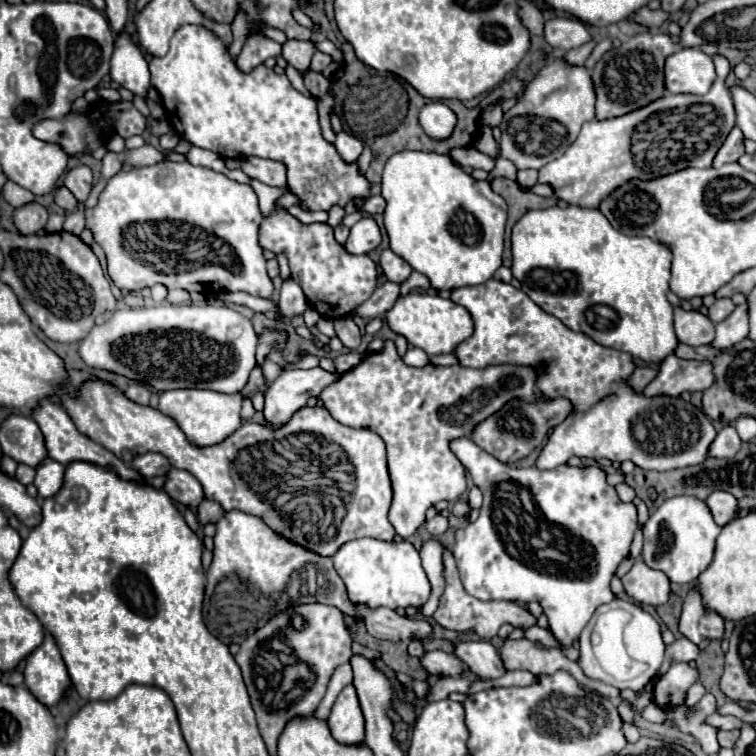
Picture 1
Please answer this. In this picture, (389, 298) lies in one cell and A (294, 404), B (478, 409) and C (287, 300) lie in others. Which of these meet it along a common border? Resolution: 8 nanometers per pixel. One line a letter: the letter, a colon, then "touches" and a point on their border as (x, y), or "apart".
A: apart
B: apart
C: apart

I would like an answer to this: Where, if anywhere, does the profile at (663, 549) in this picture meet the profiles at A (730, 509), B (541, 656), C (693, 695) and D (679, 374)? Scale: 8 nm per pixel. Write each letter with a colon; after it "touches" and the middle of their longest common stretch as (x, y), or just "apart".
A: touches (711, 514)
B: apart
C: apart
D: apart

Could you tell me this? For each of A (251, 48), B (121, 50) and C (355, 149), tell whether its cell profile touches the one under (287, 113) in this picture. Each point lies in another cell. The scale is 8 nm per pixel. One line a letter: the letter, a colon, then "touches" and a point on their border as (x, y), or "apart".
A: touches (244, 71)
B: touches (150, 74)
C: touches (341, 157)

